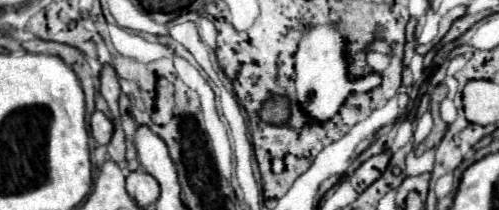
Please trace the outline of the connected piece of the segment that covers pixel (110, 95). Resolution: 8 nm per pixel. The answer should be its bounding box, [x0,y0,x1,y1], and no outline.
[99,65,119,105]

